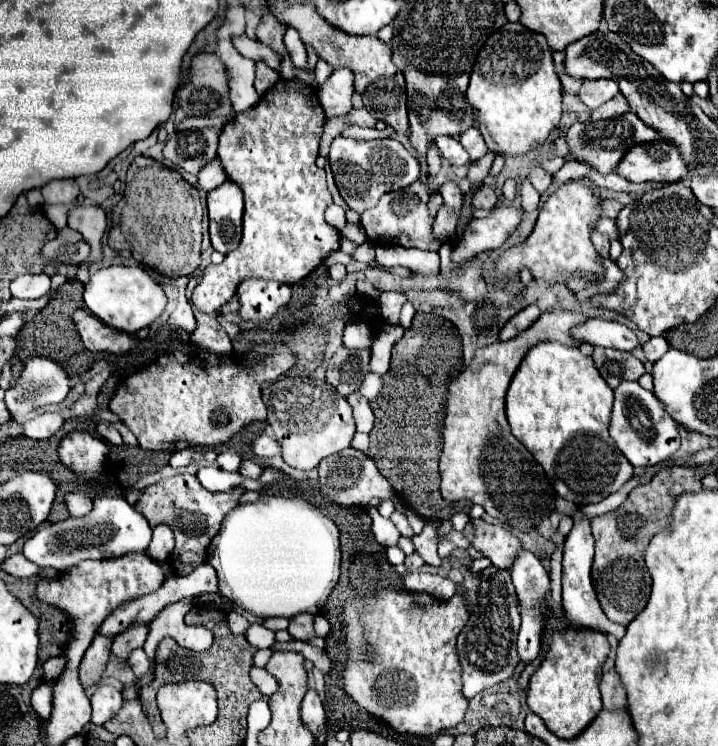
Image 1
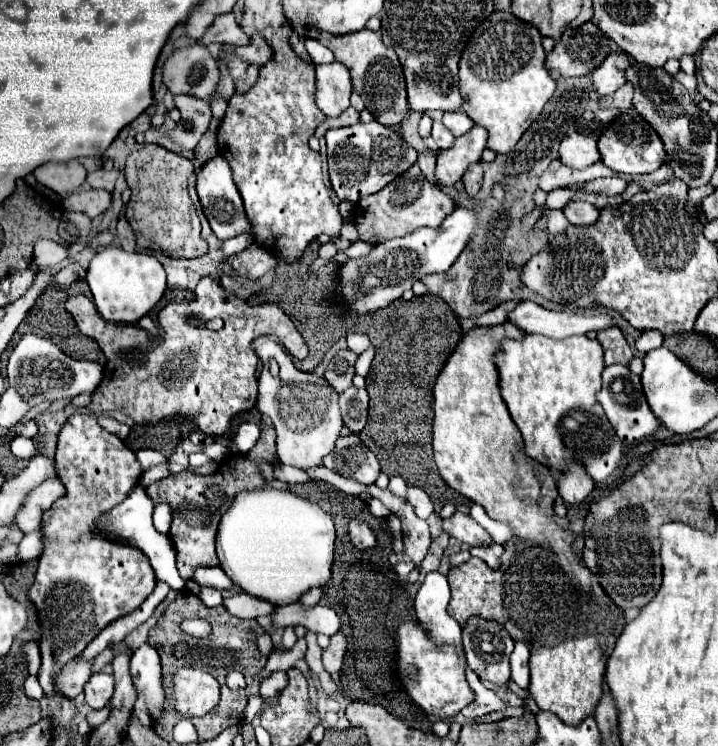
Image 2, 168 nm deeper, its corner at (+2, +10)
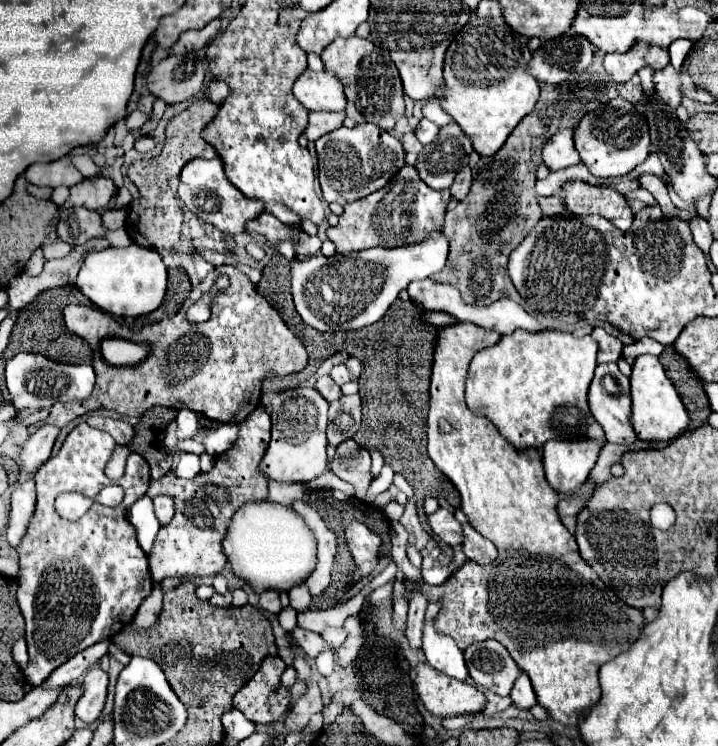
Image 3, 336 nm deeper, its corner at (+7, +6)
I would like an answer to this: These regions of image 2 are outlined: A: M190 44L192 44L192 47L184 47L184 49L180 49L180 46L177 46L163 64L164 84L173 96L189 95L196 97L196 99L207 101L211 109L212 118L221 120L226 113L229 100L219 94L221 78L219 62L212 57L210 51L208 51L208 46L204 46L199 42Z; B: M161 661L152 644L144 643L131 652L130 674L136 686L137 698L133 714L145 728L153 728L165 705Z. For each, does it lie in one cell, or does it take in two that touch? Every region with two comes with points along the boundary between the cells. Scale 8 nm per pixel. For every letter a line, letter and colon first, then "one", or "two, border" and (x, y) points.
A: one
B: one

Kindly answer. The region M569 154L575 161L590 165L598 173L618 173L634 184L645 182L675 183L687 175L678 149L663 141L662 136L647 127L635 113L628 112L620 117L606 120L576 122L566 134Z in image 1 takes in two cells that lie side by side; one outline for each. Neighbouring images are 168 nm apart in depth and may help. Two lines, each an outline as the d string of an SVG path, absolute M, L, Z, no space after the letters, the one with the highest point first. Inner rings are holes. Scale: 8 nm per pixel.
M631 112L606 120L576 122L568 128L565 139L569 154L575 161L590 165L591 169L601 174L615 172L619 159L622 159L622 156L633 145L663 140L658 132L647 127L638 115Z
M663 140L635 144L619 159L615 173L634 184L645 182L675 183L687 175L687 165L683 163L678 149Z

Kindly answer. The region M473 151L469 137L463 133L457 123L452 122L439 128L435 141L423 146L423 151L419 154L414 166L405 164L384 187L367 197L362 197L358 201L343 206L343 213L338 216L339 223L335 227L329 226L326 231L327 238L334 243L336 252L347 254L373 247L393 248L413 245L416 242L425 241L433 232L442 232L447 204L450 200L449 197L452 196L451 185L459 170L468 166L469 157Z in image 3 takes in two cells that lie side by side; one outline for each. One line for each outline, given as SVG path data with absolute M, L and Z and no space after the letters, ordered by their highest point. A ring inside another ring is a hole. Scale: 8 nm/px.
M452 122L439 128L435 141L423 146L414 168L431 189L450 189L455 175L468 166L473 151L469 137Z
M405 164L384 187L343 206L339 223L326 231L339 254L354 253L373 247L393 248L425 241L433 232L442 232L450 189L431 189L419 178L414 166Z

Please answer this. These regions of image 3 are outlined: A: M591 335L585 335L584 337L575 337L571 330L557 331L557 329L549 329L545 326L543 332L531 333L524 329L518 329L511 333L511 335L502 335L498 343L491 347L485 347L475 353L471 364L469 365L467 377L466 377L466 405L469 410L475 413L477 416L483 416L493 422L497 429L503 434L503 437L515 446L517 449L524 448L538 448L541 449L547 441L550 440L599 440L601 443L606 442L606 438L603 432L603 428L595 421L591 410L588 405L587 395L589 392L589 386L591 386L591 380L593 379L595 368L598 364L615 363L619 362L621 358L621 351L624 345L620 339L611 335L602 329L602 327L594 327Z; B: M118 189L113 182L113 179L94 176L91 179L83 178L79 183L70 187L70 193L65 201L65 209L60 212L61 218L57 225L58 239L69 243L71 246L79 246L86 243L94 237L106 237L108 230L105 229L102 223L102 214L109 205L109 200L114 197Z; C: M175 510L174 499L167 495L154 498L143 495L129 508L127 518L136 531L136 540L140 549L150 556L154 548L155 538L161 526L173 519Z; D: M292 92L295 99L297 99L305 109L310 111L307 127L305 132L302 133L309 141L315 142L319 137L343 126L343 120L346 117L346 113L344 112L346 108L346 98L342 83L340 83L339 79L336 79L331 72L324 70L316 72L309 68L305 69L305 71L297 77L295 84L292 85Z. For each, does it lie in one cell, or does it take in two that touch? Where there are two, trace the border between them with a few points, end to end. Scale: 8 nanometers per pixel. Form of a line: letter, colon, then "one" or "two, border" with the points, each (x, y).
A: two, border (592, 335), (592, 338), (597, 343), (595, 360), (598, 363)
B: two, border (65, 208), (82, 206), (100, 213)
C: two, border (152, 498), (154, 515), (161, 525)
D: two, border (310, 111), (327, 111), (343, 112)

